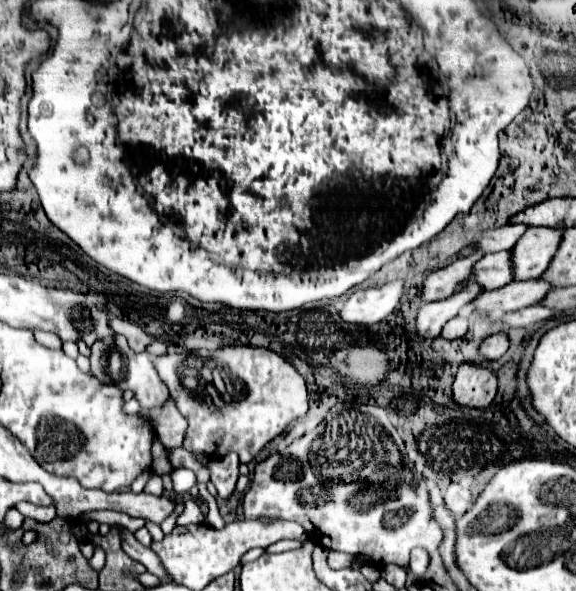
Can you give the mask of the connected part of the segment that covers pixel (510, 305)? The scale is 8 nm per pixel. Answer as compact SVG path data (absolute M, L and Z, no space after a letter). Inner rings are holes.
M530 279L530 281L512 281L502 289L484 291L478 299L474 299L476 311L488 315L494 311L518 311L530 305L540 303L554 287L544 279Z

